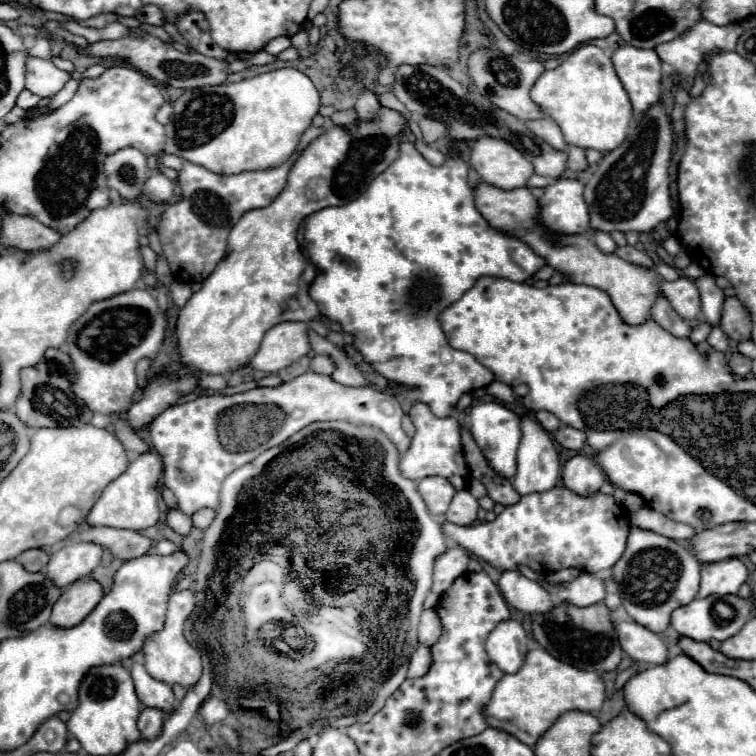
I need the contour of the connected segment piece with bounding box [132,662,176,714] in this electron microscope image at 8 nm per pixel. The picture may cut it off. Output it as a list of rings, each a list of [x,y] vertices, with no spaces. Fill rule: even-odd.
[[[140,662],[132,664],[132,678],[136,694],[146,708],[158,708],[164,714],[172,714],[172,710],[176,710],[176,696],[172,692],[172,686],[154,680]]]

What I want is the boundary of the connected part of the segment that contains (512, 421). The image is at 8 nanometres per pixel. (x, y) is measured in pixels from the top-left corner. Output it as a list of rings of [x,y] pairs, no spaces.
[[[498,402],[476,404],[470,408],[468,416],[470,416],[470,432],[476,440],[476,444],[480,446],[480,450],[484,452],[492,470],[496,470],[498,474],[504,474],[504,478],[512,478],[516,472],[516,450],[518,450],[518,444],[522,438],[520,418]]]

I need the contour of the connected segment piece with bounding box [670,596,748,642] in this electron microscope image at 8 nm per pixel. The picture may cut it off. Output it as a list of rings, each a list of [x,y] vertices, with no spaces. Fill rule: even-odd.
[[[708,596],[708,598],[696,598],[688,606],[680,606],[672,612],[672,628],[678,632],[678,636],[692,638],[696,642],[708,642],[712,638],[716,640],[726,640],[734,636],[744,620],[748,618],[746,612],[740,612],[740,616],[734,616],[732,620],[724,620],[724,624],[716,624],[712,608],[718,596]]]

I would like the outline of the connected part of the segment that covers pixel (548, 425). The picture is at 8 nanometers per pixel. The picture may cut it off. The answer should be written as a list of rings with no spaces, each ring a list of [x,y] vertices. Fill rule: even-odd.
[[[540,410],[540,412],[536,412],[534,416],[536,416],[536,420],[544,426],[544,430],[548,430],[548,432],[554,432],[554,430],[560,426],[560,420],[558,420],[554,414],[546,412],[546,410]]]

